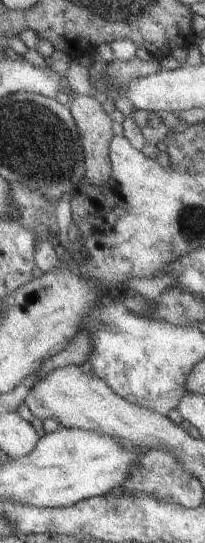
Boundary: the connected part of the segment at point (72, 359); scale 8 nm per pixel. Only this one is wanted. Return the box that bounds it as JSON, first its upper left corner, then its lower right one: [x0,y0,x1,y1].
[32,330,92,383]

